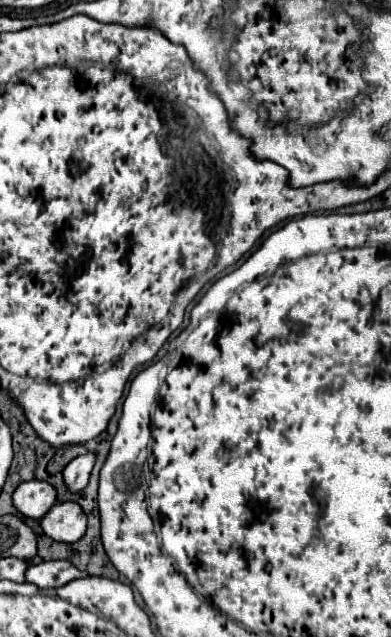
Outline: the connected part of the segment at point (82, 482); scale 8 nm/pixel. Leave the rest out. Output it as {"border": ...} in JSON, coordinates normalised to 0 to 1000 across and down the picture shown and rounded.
{"border":[[[215,711],[179,724],[179,730],[164,736],[164,752],[179,771],[210,771],[225,761],[240,724],[246,711]]]}

